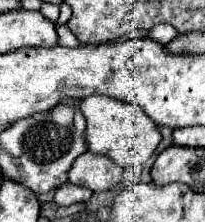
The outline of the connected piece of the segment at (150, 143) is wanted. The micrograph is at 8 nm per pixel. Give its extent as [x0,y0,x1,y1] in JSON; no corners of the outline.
[81,95,161,167]

